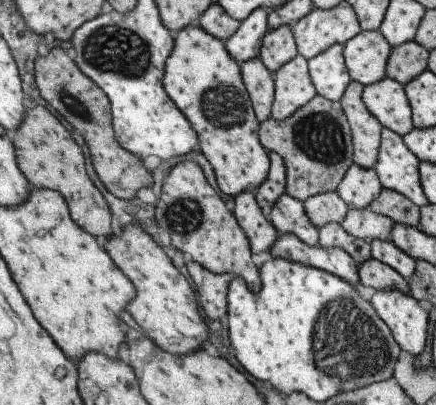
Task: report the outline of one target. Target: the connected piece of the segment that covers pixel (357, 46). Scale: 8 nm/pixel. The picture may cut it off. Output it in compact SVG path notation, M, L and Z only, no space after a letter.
M378 29L361 30L344 44L345 64L350 77L363 86L376 83L387 76L387 61L391 45Z

